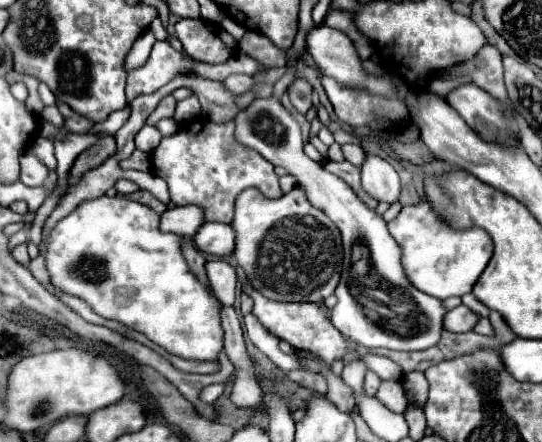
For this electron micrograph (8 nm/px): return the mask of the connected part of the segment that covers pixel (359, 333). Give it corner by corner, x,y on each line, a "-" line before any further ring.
279,79
275,83
275,93
269,99
255,99
237,117
235,137
259,151
267,161
287,169
305,191
309,203
321,209
337,225
343,239
343,273
335,289
337,305
331,311
333,325
347,335
353,343
365,345
369,349
383,347
393,351
421,351
435,345
443,331
443,315
447,313
439,299
417,291
401,269
401,249
395,239
389,237
387,225
375,209
367,207
357,193
337,175
327,173
321,163
309,159
303,151
303,133
299,123
281,105
283,91
293,83
293,79

